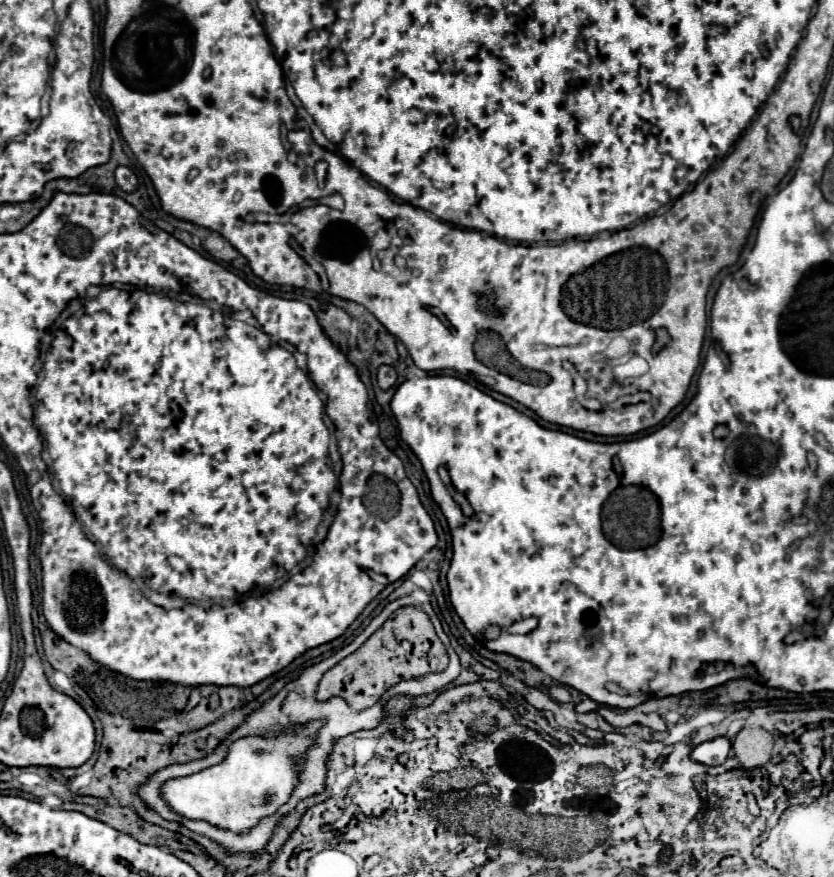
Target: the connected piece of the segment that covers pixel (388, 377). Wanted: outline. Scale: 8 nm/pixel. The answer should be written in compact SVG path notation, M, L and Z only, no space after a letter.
M380 366L378 372L376 372L376 378L378 378L378 386L382 390L386 390L396 382L396 372L394 372L392 366Z

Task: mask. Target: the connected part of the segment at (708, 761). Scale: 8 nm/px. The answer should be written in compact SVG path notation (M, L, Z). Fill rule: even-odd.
M720 736L720 738L700 742L698 746L694 746L690 750L690 760L704 766L718 766L728 758L730 748L732 748L732 742L726 736Z

